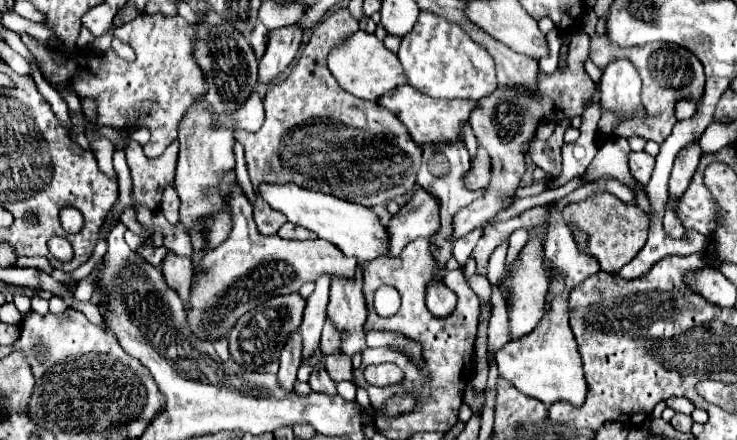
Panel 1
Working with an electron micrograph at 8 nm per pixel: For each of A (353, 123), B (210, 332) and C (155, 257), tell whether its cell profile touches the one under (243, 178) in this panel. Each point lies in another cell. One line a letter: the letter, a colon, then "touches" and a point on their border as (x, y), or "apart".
A: touches (246, 164)
B: touches (244, 195)
C: apart

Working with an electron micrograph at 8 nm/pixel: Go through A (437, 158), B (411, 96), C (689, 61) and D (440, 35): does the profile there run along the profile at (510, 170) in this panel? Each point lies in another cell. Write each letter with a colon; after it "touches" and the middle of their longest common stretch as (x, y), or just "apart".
A: touches (452, 218)
B: touches (472, 110)
C: touches (589, 47)
D: touches (488, 94)

